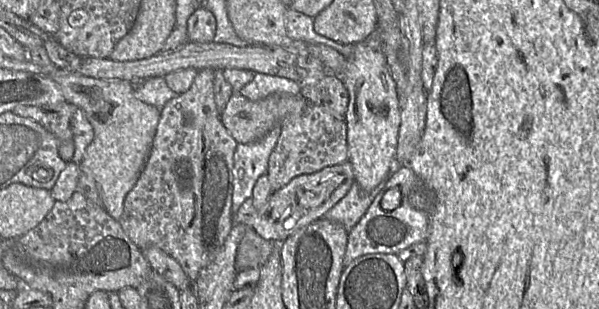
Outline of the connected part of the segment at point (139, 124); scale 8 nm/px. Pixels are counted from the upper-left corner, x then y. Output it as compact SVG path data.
M42 46L28 48L28 58L48 71L48 76L61 87L65 100L77 106L93 127L94 137L79 163L80 171L94 179L102 207L110 217L119 220L125 197L136 184L149 157L160 110L139 101L128 81L91 78L56 67Z

